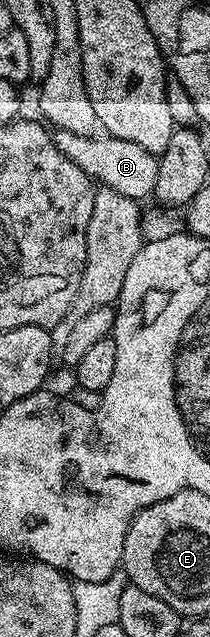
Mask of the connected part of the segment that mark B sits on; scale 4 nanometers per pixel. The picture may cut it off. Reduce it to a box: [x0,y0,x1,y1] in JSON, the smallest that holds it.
[54,131,160,201]

